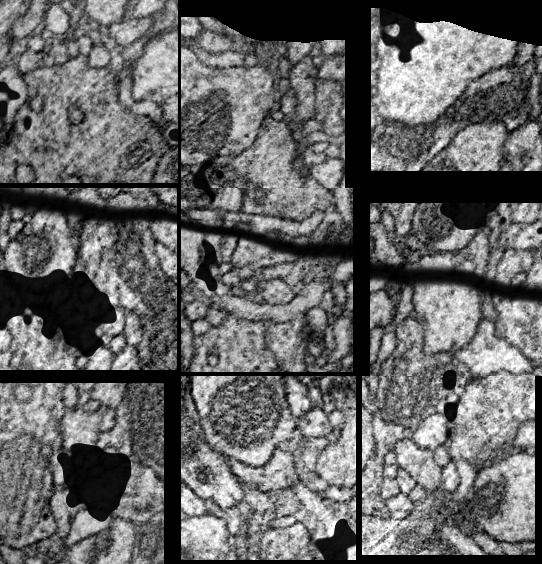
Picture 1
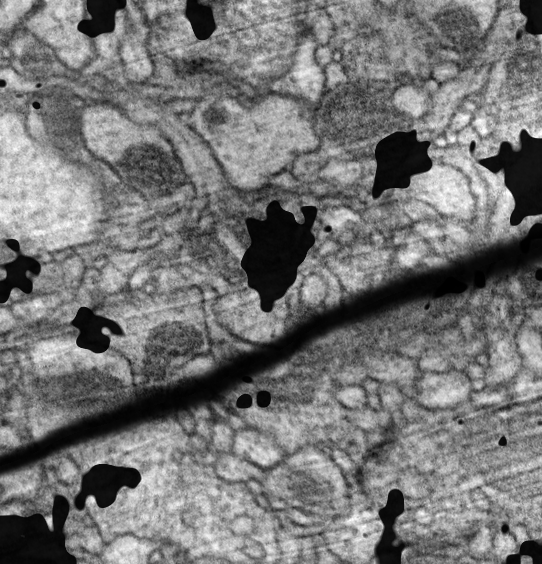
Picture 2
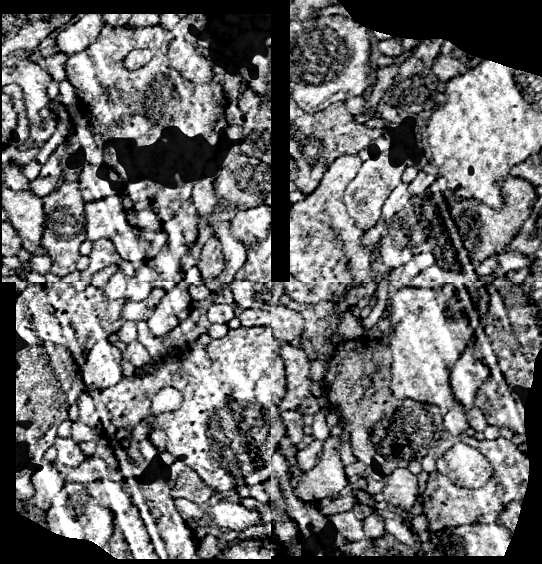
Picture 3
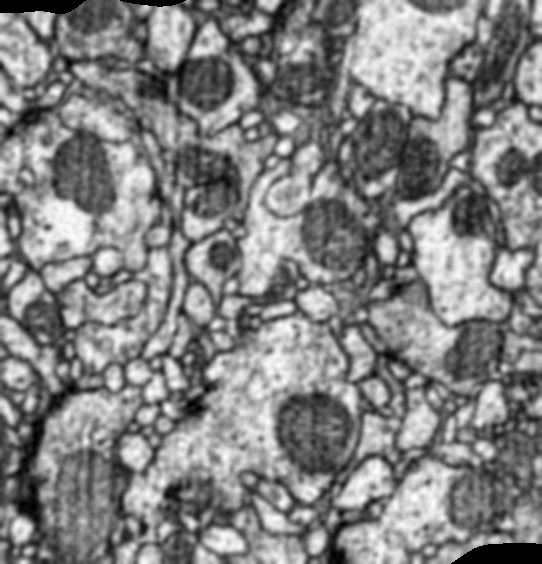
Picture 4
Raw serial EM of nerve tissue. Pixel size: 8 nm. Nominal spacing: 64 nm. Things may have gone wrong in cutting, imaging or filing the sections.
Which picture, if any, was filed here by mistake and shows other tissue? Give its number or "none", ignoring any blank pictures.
none

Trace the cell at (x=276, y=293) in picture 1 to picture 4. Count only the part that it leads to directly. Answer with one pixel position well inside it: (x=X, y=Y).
(x=318, y=306)

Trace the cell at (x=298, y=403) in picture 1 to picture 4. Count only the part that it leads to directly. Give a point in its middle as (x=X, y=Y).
(x=377, y=393)

